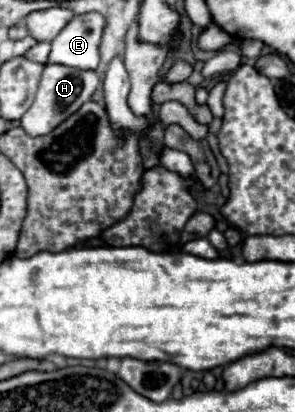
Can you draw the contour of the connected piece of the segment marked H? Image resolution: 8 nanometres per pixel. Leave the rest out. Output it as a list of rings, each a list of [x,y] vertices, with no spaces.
[[[46,64],[36,98],[34,98],[32,106],[28,108],[28,112],[22,116],[20,126],[30,136],[42,136],[46,132],[52,132],[62,120],[66,120],[84,102],[88,102],[92,98],[98,84],[100,84],[100,76],[94,70],[80,70],[80,68],[70,68],[70,66],[62,66],[62,64]]]

